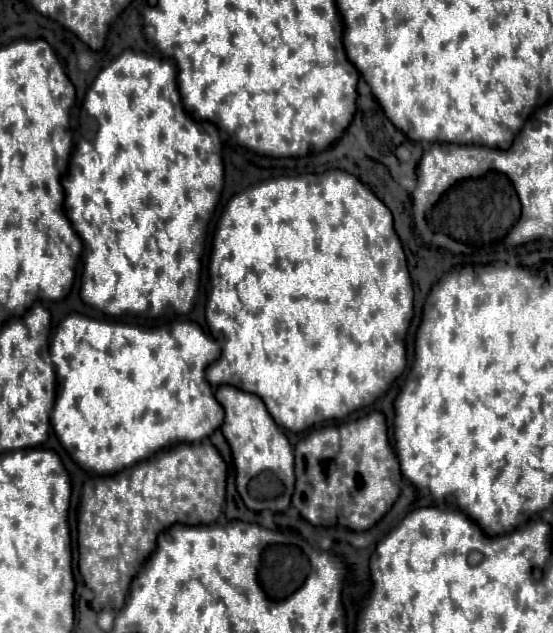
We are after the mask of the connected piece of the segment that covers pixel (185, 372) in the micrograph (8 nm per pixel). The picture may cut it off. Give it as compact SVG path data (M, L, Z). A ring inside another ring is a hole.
M80 314L68 316L58 326L50 346L50 362L56 370L56 404L50 416L52 428L70 458L84 470L100 476L122 472L180 442L198 442L218 430L224 420L224 410L204 380L206 368L218 356L220 346L194 322L138 328Z

